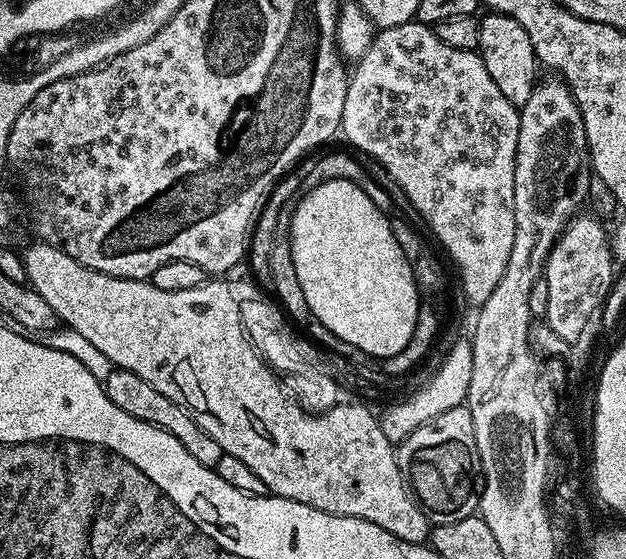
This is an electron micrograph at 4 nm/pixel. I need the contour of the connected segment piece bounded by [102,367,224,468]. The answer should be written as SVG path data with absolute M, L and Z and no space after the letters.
M113 367L111 371L108 377L106 375L103 377L102 383L106 390L106 398L110 398L110 402L114 402L118 410L126 410L130 418L150 422L166 430L166 434L174 434L174 438L178 438L178 442L182 442L182 446L186 446L186 451L197 462L202 462L202 466L216 467L218 461L224 457L222 446L218 446L218 442L214 442L214 438L210 438L210 434L206 434L206 430L198 426L198 422L190 412L187 412L181 404L175 404L170 398L166 398L166 394L158 394L158 390L154 390L154 386L146 382L146 378L138 378L138 374L125 368Z

